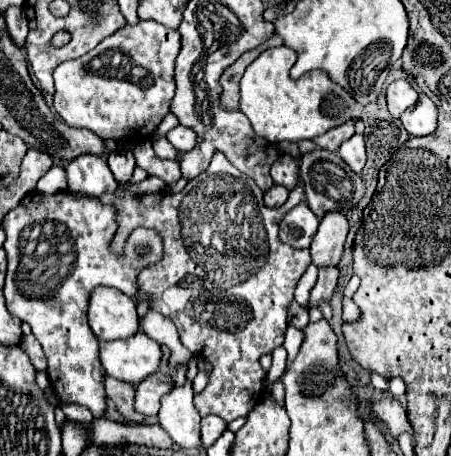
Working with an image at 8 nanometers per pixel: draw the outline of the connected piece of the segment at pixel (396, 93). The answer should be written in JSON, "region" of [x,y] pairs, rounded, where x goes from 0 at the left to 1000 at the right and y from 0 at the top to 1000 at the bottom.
{"region":[[[876,175],[858,189],[858,232],[867,254],[885,259],[902,237],[925,228],[929,206],[902,175]]]}

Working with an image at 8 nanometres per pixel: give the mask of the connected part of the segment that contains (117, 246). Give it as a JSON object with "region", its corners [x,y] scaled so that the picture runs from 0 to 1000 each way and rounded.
{"region":[[[477,338],[463,368],[428,390],[406,421],[348,421],[348,425],[286,425],[277,417],[255,421],[255,469],[259,469],[259,518],[251,526],[251,548],[268,553],[286,509],[304,496],[344,500],[361,518],[361,570],[357,579],[330,583],[308,601],[308,658],[326,645],[339,654],[335,675],[379,697],[397,724],[401,750],[428,776],[468,794],[472,811],[463,842],[450,860],[432,864],[432,895],[446,912],[481,908],[499,925],[530,912],[548,912],[561,886],[579,873],[588,855],[588,811],[574,798],[583,776],[601,776],[627,754],[636,719],[636,680],[650,662],[650,640],[663,610],[690,579],[685,546],[659,548],[623,535],[614,522],[619,482],[667,443],[674,414],[667,404],[641,425],[641,439],[623,456],[588,456],[583,421],[574,408],[539,390],[539,382],[494,342]]]}

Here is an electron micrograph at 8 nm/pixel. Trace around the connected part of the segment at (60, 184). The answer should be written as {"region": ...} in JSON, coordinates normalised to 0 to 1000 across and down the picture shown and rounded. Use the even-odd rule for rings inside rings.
{"region":[[[122,364],[113,368],[86,399],[82,399],[82,421],[86,425],[126,425],[149,417],[149,386],[144,373]]]}

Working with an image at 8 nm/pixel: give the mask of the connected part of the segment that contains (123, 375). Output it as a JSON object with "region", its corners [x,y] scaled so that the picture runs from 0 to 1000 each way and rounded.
{"region":[[[308,728],[304,737],[251,750],[224,750],[224,794],[242,825],[295,846],[353,811],[357,759]]]}

